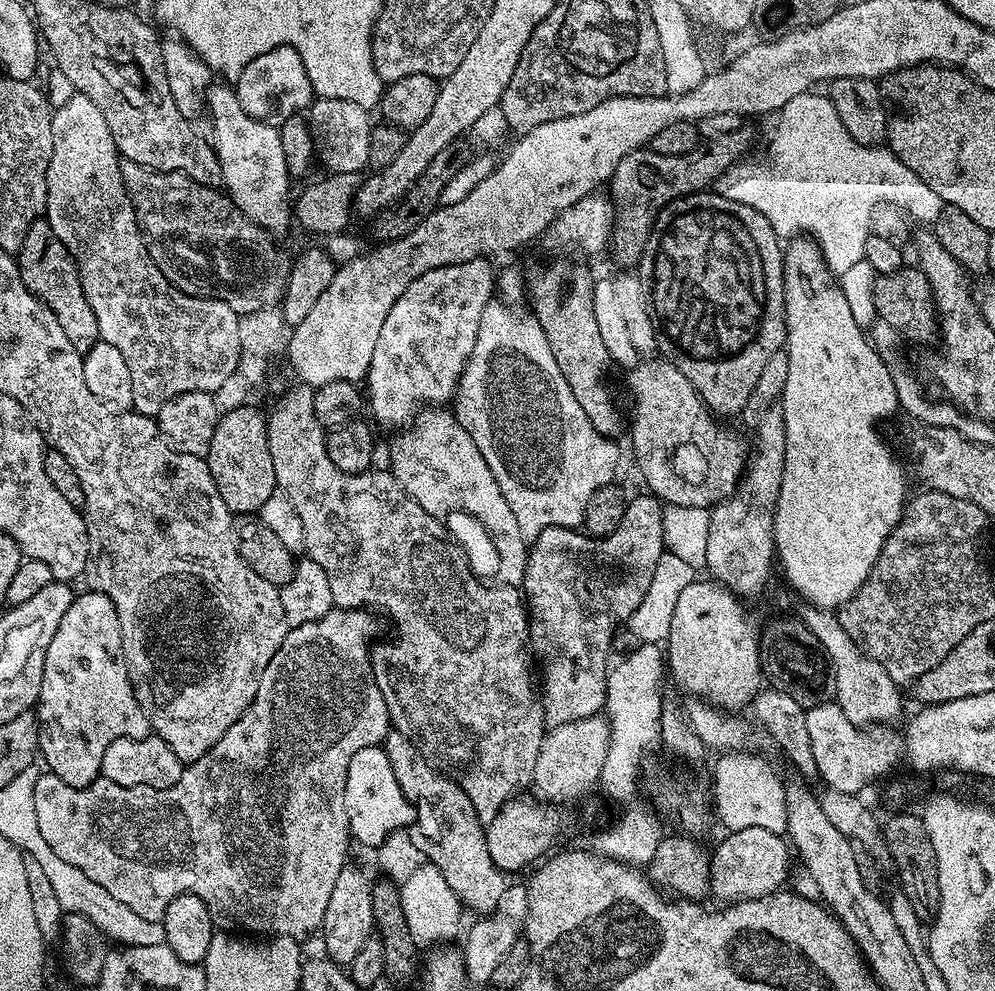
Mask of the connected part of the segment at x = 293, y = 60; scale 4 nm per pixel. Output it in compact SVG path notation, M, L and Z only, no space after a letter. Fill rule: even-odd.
M288 44L266 50L266 54L258 54L258 58L254 58L254 62L242 70L240 77L234 81L234 87L238 102L242 102L242 110L246 110L250 118L273 126L279 126L286 122L286 118L303 113L314 99L306 66L302 66L298 50Z

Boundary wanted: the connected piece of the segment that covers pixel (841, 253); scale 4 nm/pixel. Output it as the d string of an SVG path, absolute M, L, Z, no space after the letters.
M809 90L790 98L790 102L786 102L786 106L782 109L782 115L779 117L779 119L781 118L780 125L777 126L776 133L772 136L772 145L768 148L768 161L765 164L741 162L732 165L730 170L726 170L716 180L714 191L722 198L730 198L730 202L742 202L742 206L750 206L750 210L758 210L758 214L762 214L762 218L766 218L766 222L770 222L776 235L781 238L796 238L801 234L807 234L822 250L828 267L833 270L843 270L846 266L855 266L859 260L863 260L866 238L870 235L868 223L872 220L872 211L880 203L893 204L896 208L905 208L917 220L915 223L920 226L935 225L936 219L940 217L940 211L946 205L943 200L938 198L938 194L934 194L934 190L930 190L930 186L926 186L926 182L922 182L922 178L918 178L918 174L914 174L914 170L910 170L910 166L906 166L887 147L859 144L857 140L850 138L846 126L842 126L842 118L838 118L838 110L834 110L831 100L827 95L820 93L819 96L818 93L819 91Z

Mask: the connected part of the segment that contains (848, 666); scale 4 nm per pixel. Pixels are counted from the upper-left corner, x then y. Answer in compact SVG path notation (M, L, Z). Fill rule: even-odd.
M808 610L802 616L802 623L812 631L814 638L824 647L828 662L832 666L836 695L834 703L840 707L842 714L850 718L850 722L861 726L888 726L900 716L904 704L900 701L901 685L895 684L883 666L867 654L851 640L846 630L840 625L839 615L828 610Z

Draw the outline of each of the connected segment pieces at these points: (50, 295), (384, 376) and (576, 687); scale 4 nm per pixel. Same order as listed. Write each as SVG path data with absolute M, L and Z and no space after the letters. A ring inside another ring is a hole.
M46 218L34 221L30 230L26 230L26 238L18 253L20 277L43 304L58 318L58 326L66 330L66 338L74 342L74 350L81 354L91 350L100 341L98 318L94 318L94 310L90 310L90 302L86 302L86 290L82 290L80 267L72 257L72 251L54 234L50 222Z
M481 258L430 270L430 274L422 274L422 278L410 282L410 286L406 286L406 294L402 294L402 298L398 298L398 302L394 302L394 306L390 306L390 314L386 314L386 322L382 322L382 330L378 333L378 343L374 345L374 358L370 358L366 377L366 404L369 409L372 407L373 417L371 416L371 419L377 425L380 423L384 428L401 427L400 429L403 429L415 421L425 406L444 406L455 397L466 362L470 358L470 354L474 354L474 342L478 342L478 325L482 323L482 310L486 310L488 303L494 299L494 289L498 284L497 277L494 272L492 276L492 268L488 263L487 259Z
M651 494L643 495L628 500L622 522L618 522L618 530L603 539L571 528L547 528L531 541L522 581L522 596L530 617L528 639L542 677L544 722L549 729L605 711L610 671L608 652L613 651L613 635L621 626L627 625L628 619L638 610L653 581L654 568L666 551L664 533L660 531L661 501Z

